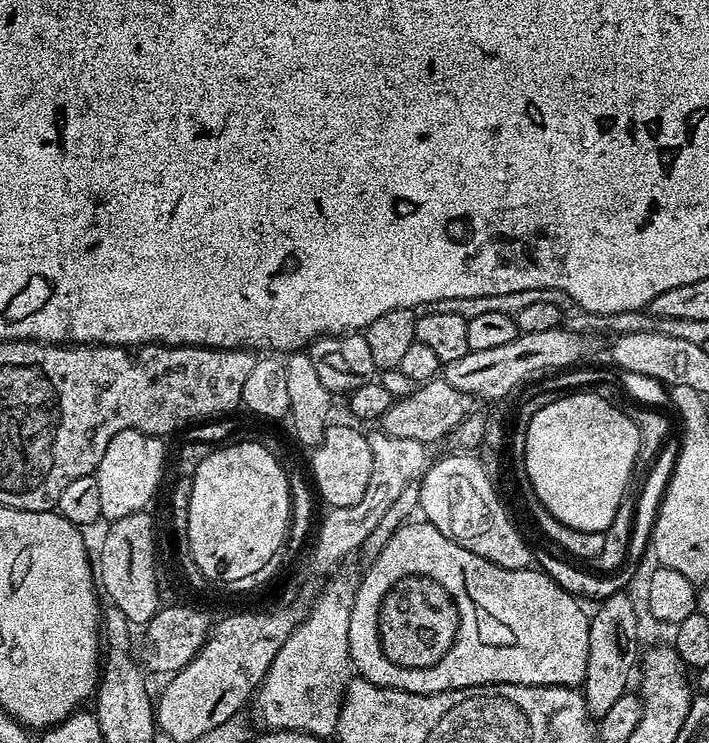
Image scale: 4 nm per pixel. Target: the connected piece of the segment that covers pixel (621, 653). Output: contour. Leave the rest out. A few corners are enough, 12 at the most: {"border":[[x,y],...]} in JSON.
{"border":[[628,594],[588,621],[582,685],[599,718],[629,691],[640,620]]}

